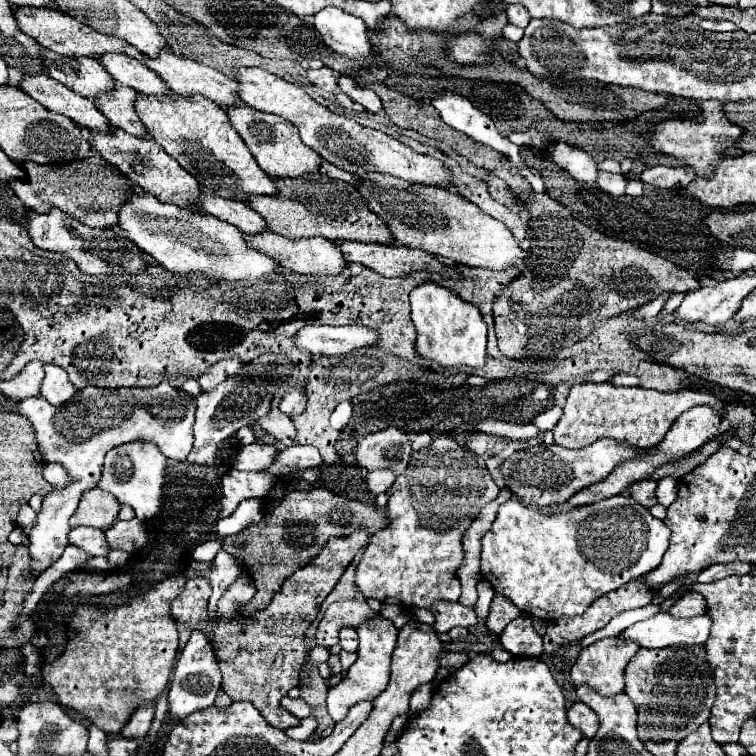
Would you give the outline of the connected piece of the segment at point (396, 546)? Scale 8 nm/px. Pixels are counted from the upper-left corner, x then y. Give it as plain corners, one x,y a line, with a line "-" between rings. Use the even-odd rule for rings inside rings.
439,436
429,446
411,454
407,470
397,476
389,488
387,502
387,526
371,536
369,546
355,570
355,584
365,598
377,598
383,604
395,604
405,608
431,608
433,600
459,600
461,584
455,580
455,572
463,562
461,540
465,536
465,524
469,524
477,514
493,502
499,494
499,486
493,482
485,460
475,456
471,450
463,448
451,436

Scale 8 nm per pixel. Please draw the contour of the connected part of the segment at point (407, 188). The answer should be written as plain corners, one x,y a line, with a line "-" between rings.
371,172
361,180
363,186
359,192
363,194
367,206
387,222
389,230
397,240
401,240
401,244
423,248
429,254
437,254
465,266
489,270
525,266
527,252
519,246
511,230
503,222
489,218
483,210
477,210
477,206
461,198
461,194
437,186
411,184
379,172

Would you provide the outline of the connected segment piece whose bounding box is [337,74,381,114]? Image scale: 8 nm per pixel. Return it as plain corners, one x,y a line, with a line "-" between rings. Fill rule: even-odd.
339,76
339,80
337,80
337,86
353,100
353,102
357,102
357,104
361,104
363,108
367,108
367,112
379,112
381,110
381,100
379,100
379,96
373,92
373,90
367,90
367,88
363,88
363,86
359,86
353,78
349,78
349,76

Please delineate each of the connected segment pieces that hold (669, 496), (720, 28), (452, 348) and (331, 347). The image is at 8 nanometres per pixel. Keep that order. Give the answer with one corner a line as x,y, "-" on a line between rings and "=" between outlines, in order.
663,478
657,486
657,500
663,506
671,506
677,498
677,480
675,478
=
699,20
699,26
705,28
705,30
711,30
711,32
731,32
731,30
737,30
737,26
733,22
727,22
727,20
=
431,282
417,286
409,294
409,300
411,300
411,320
417,330
415,352
421,358
433,360
443,368
453,368
453,366
481,368
485,366
487,328
485,328
481,312
473,304
463,302
451,290
431,284
=
303,326
293,342
315,358
331,358
375,344
377,332
365,326

